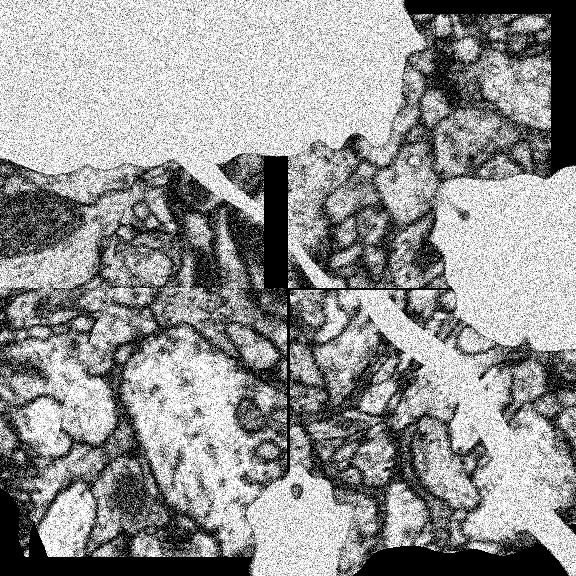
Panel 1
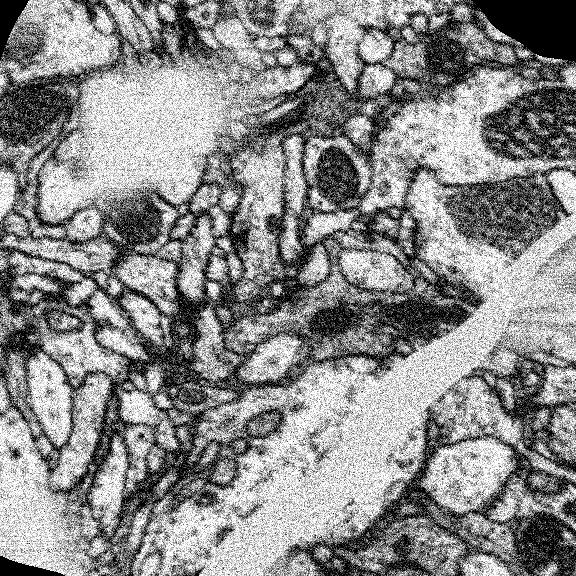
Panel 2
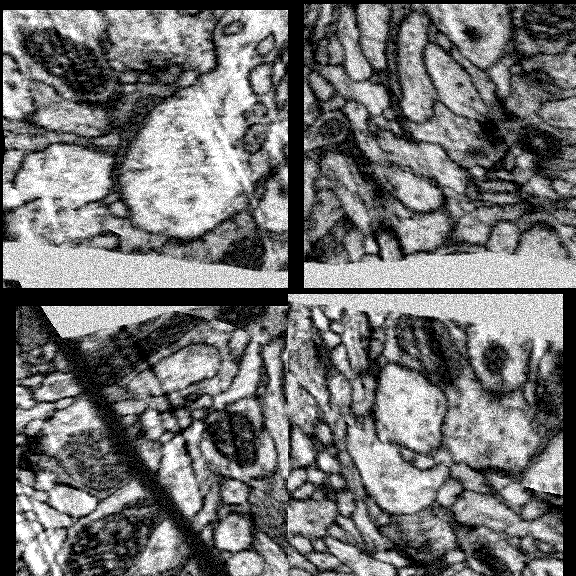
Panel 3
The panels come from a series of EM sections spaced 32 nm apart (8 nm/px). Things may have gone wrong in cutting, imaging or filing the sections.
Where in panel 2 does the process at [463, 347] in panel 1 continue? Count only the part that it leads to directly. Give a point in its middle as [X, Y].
[59, 321]

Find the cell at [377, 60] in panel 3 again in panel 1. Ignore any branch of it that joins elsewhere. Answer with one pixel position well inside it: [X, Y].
[405, 515]

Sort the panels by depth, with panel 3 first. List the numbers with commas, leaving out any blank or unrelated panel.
3, 2, 1

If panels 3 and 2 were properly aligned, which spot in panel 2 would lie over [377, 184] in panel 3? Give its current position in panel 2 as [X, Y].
[177, 336]

